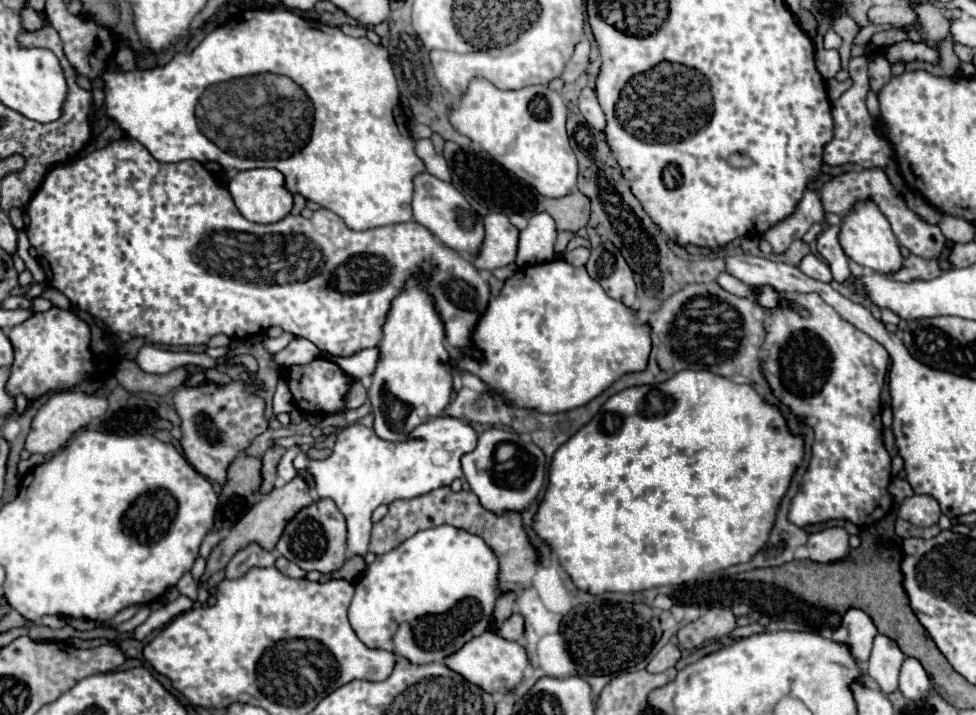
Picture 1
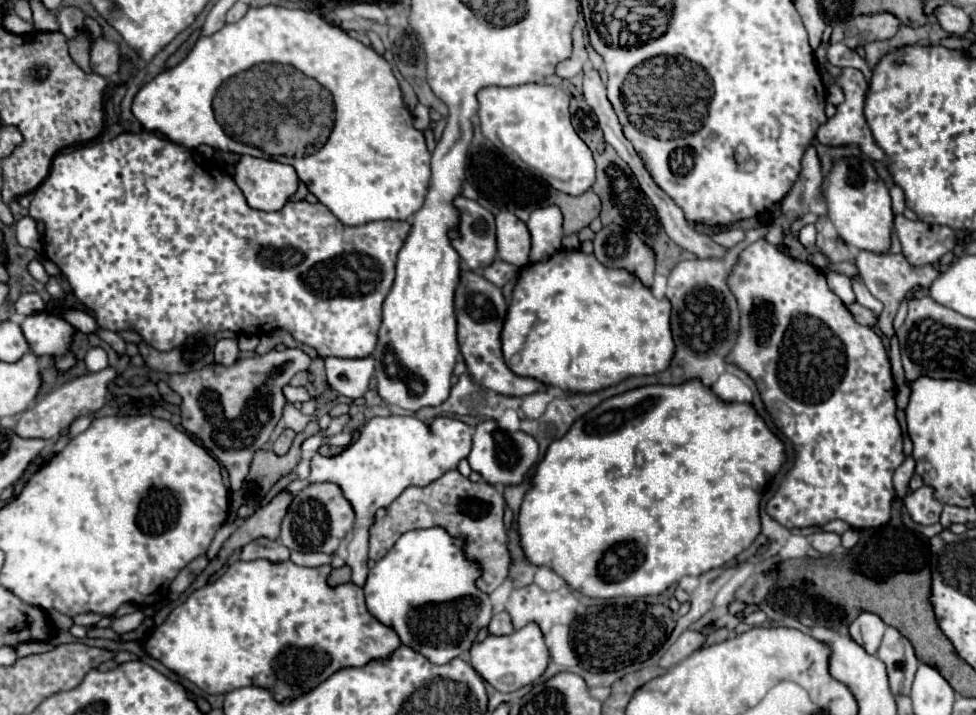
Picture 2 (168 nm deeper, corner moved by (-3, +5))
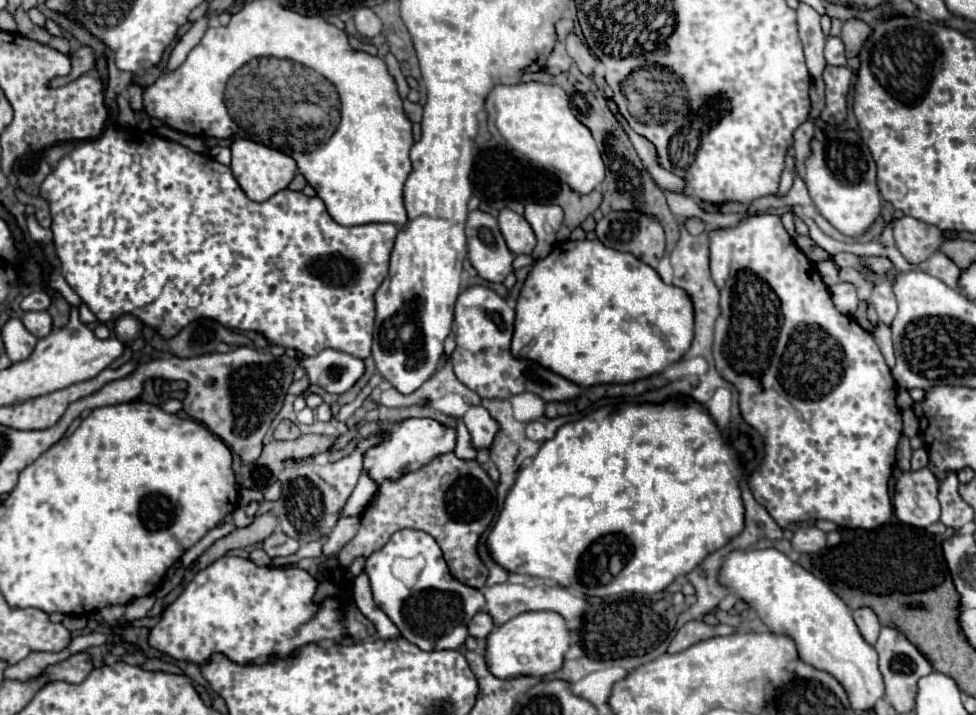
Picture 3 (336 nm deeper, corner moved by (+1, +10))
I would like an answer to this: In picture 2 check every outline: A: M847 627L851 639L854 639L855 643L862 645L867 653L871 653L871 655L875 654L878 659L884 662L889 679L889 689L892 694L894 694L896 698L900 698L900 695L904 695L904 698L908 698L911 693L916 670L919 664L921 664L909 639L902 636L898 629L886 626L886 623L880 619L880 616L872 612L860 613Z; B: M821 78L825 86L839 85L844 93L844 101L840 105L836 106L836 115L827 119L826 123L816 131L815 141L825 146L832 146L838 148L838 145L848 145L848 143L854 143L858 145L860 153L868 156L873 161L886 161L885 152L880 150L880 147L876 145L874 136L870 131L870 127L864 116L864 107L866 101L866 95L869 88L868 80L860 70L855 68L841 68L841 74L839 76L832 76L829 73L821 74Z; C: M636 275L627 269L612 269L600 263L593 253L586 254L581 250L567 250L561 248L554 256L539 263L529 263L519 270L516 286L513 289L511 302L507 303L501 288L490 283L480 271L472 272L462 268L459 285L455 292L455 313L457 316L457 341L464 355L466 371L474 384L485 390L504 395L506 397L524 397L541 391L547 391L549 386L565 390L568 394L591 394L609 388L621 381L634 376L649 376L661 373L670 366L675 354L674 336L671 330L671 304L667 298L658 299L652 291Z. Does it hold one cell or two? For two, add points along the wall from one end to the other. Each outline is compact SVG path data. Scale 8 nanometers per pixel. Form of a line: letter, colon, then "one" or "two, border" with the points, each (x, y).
A: two, border (887, 626), (881, 640), (876, 653)
B: one
C: two, border (508, 303), (500, 333), (503, 361), (517, 374), (532, 376), (548, 386)

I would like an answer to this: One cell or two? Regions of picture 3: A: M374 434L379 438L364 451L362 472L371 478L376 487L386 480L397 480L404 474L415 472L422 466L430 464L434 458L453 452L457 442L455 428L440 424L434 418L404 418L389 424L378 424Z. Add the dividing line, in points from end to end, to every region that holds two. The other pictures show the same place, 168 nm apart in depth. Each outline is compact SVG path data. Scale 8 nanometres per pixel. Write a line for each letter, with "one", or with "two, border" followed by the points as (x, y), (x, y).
A: one

